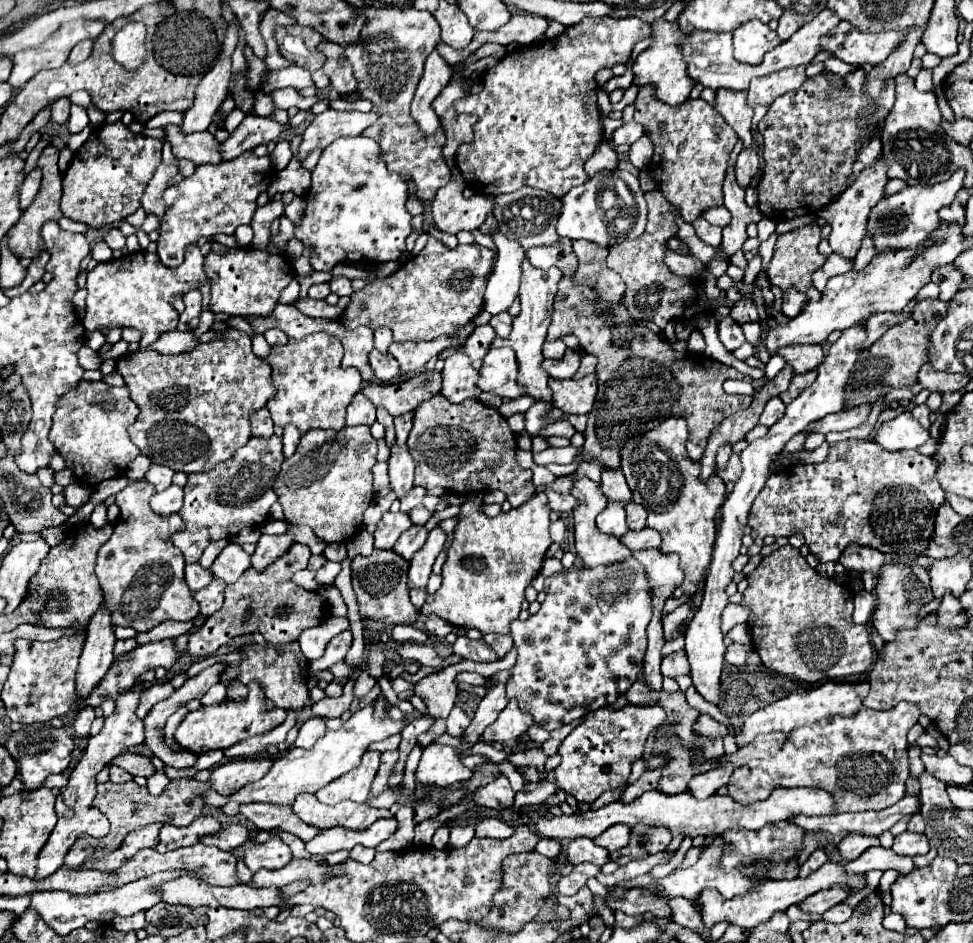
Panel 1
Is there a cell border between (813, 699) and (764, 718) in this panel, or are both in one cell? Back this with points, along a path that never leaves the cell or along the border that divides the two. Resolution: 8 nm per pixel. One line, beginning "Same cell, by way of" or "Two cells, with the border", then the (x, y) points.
Same cell, by way of (789, 711)

